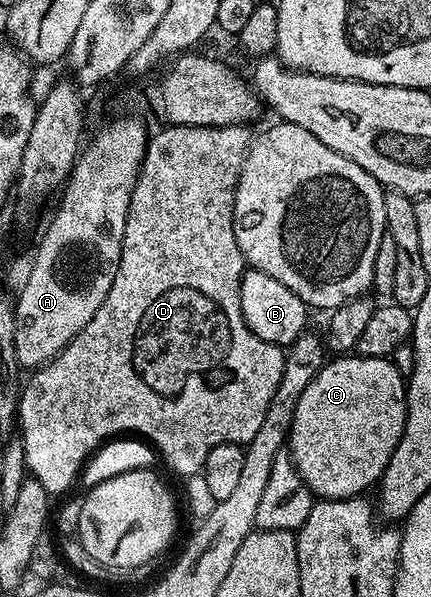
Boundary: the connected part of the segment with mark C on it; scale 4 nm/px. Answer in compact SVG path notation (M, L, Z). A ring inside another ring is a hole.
M337 356L334 360L326 361L320 372L303 388L303 396L299 396L299 404L295 404L295 416L289 429L287 439L287 453L293 459L295 468L301 479L309 485L318 499L327 498L355 498L366 493L365 489L376 487L381 480L381 473L387 468L387 460L391 460L391 452L399 444L399 440L405 431L405 392L407 389L406 375L401 374L395 368L395 364L389 358L363 358L360 356Z

